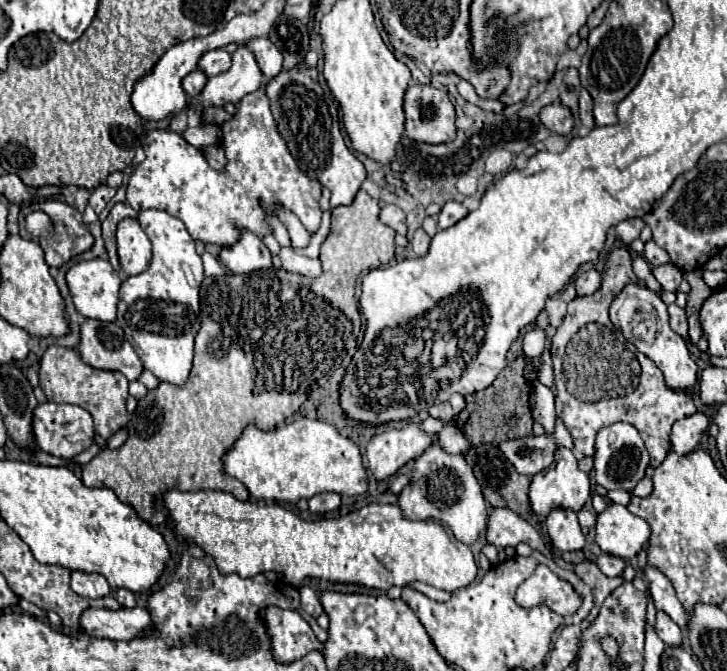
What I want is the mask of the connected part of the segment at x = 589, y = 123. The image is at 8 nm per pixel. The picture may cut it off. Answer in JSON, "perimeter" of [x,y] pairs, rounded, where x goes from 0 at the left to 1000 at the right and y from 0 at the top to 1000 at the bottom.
{"perimeter":[[[805,133],[796,142],[796,174],[805,189],[816,192],[816,148]]]}

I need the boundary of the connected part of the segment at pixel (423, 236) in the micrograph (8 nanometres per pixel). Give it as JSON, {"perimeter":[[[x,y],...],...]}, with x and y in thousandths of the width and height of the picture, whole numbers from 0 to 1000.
{"perimeter":[[[582,341],[571,344],[571,350],[568,350],[568,356],[565,356],[568,377],[571,377],[574,383],[587,380],[587,374],[590,374],[590,359],[593,359],[593,353],[590,353],[590,350],[587,350]]]}

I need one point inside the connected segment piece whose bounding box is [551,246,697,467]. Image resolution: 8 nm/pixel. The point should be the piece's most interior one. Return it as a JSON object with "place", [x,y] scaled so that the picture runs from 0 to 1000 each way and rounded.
{"place":[805,577]}

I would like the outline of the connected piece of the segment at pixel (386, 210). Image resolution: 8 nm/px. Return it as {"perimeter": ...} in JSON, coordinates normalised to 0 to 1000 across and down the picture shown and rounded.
{"perimeter":[[[527,306],[524,308],[524,329],[530,335],[535,335],[538,341],[543,341],[549,350],[560,350],[560,335],[557,335],[557,317],[543,308],[543,306]]]}

